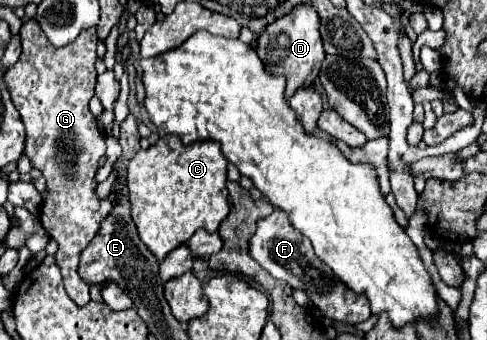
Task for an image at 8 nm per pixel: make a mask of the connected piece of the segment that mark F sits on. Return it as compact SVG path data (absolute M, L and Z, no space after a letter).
M275 210L271 216L263 218L257 224L257 232L251 238L251 256L273 278L289 282L293 288L305 290L309 300L323 312L323 316L333 318L333 320L341 320L341 322L349 322L349 324L365 322L371 316L369 302L365 300L365 296L353 294L351 290L347 290L343 286L343 282L339 278L335 278L335 274L315 256L309 238L305 238L301 232L297 232L291 226L289 216L285 212Z

